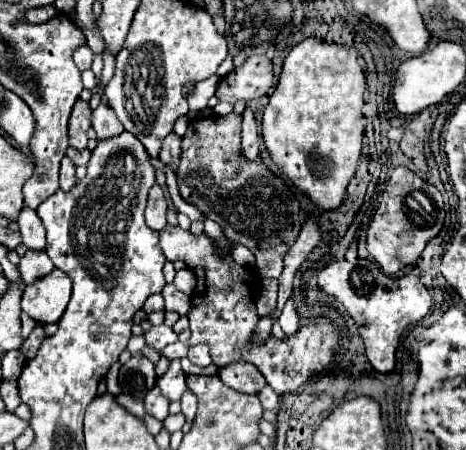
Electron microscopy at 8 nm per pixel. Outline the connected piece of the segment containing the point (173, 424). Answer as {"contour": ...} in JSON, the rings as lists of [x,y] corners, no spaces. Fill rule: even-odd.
{"contour":[[[181,413],[169,415],[169,417],[163,421],[163,425],[169,429],[169,433],[175,433],[175,431],[179,431],[179,429],[185,425],[185,415],[181,415]]]}

